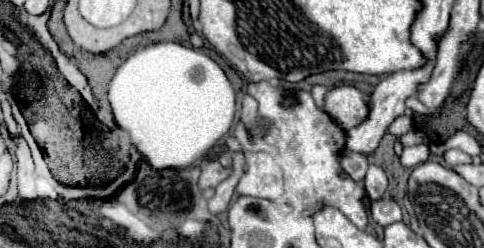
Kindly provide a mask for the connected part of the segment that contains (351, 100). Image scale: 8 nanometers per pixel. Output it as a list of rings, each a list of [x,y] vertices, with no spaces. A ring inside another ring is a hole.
[[[353,86],[331,88],[325,94],[323,110],[341,126],[341,130],[349,130],[349,128],[361,124],[369,112],[367,100],[363,102],[363,92],[359,92]]]

